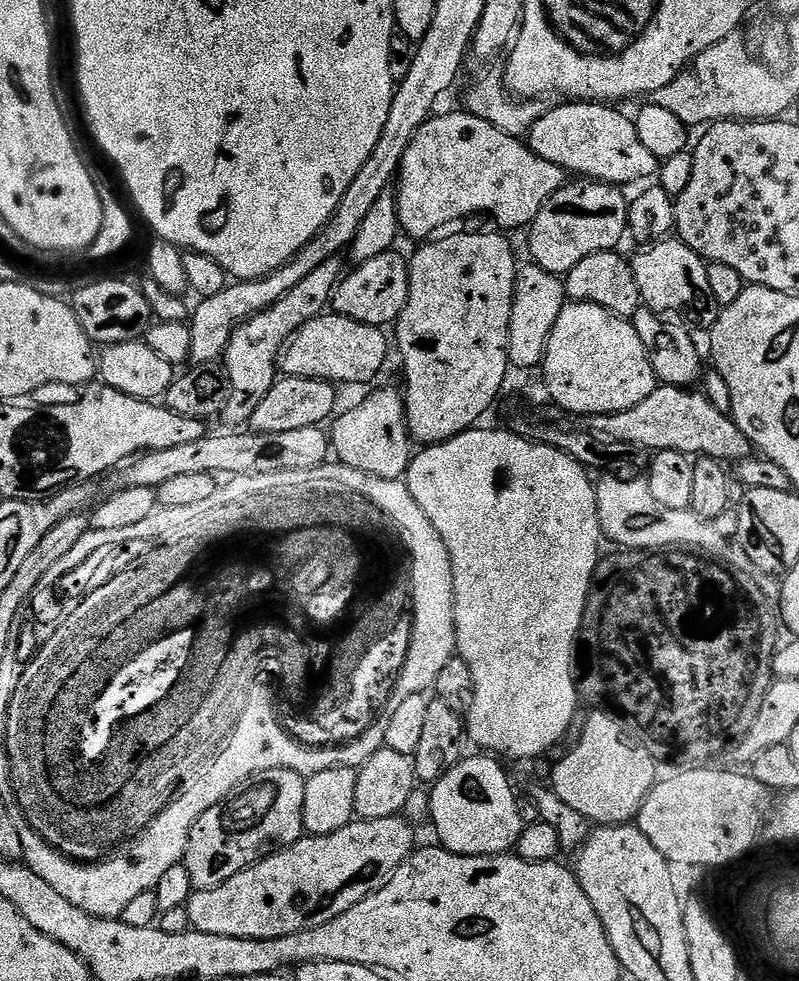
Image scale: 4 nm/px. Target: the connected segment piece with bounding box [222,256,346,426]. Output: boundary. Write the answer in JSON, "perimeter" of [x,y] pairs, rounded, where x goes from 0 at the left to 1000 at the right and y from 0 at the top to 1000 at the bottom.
{"perimeter":[[[419,261],[403,267],[403,271],[398,271],[388,283],[378,283],[378,287],[373,287],[363,300],[310,323],[293,335],[278,364],[285,386],[290,388],[290,398],[278,419],[278,426],[285,431],[282,433],[305,434],[314,429],[318,418],[323,418],[323,410],[333,406],[348,386],[348,368],[353,356],[384,326],[402,321],[414,311],[416,297],[433,277],[428,266],[426,261]]]}

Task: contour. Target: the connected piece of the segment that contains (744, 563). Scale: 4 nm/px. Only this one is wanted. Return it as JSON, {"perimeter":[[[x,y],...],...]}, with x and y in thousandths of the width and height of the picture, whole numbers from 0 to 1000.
{"perimeter":[[[756,483],[752,489],[745,490],[746,515],[751,529],[751,541],[757,551],[767,550],[771,557],[782,560],[786,555],[793,557],[819,557],[829,552],[852,556],[869,556],[877,564],[905,571],[910,578],[935,582],[940,578],[937,565],[927,550],[924,540],[925,523],[911,519],[895,530],[881,530],[862,518],[834,520],[819,512],[817,501],[810,488],[782,487],[770,483]]]}

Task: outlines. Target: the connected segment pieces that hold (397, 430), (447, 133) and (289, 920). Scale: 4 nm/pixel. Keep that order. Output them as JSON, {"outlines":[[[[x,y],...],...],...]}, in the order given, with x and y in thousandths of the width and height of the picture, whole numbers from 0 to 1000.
{"outlines":[[[[499,394],[469,396],[464,397],[467,400],[457,408],[448,409],[431,421],[427,419],[414,429],[413,457],[424,472],[443,479],[453,479],[473,487],[499,489],[509,482],[518,464],[518,450],[511,438],[506,405]]],[[[584,112],[553,114],[518,137],[501,166],[493,195],[502,238],[531,247],[556,234],[549,232],[599,216],[617,220],[631,234],[665,229],[686,203],[706,191],[706,172],[668,158],[655,142],[621,131]]],[[[504,831],[489,832],[488,834],[468,834],[467,836],[446,834],[442,835],[441,839],[434,840],[432,844],[412,852],[382,851],[372,860],[365,860],[362,864],[352,864],[342,869],[339,873],[333,873],[330,876],[324,877],[323,880],[315,882],[308,888],[293,891],[293,895],[278,899],[278,903],[242,908],[233,920],[235,935],[244,949],[257,950],[258,952],[278,952],[283,956],[337,958],[338,956],[353,956],[363,952],[373,952],[378,948],[388,948],[393,944],[403,944],[408,940],[423,936],[423,932],[433,932],[433,928],[438,928],[438,924],[453,919],[453,915],[458,915],[464,909],[472,909],[498,887],[498,883],[503,883],[503,879],[516,872],[519,860],[521,850],[517,841]]]]}

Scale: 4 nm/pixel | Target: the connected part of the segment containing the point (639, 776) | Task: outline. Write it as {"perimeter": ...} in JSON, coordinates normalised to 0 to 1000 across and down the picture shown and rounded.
{"perimeter":[[[746,724],[741,731],[731,738],[726,746],[726,755],[716,762],[712,771],[701,775],[701,780],[691,787],[688,802],[692,807],[708,818],[708,822],[723,826],[742,841],[755,842],[757,840],[785,840],[795,837],[801,828],[804,818],[814,809],[814,805],[824,794],[821,782],[824,776],[804,761],[787,760],[781,751],[781,740],[775,729],[761,724]]]}

